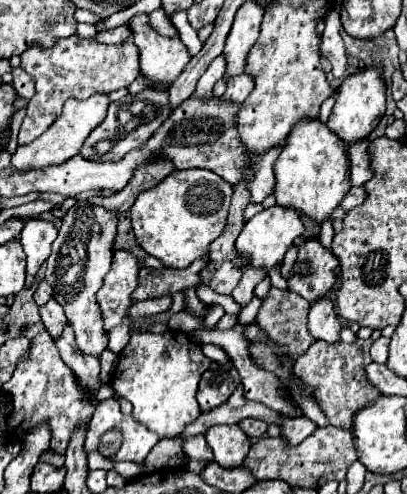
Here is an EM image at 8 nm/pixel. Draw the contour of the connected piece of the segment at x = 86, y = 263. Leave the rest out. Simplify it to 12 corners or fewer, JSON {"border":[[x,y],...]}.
{"border":[[78,201],[46,259],[46,281],[80,349],[108,335],[96,291],[118,219]]}

